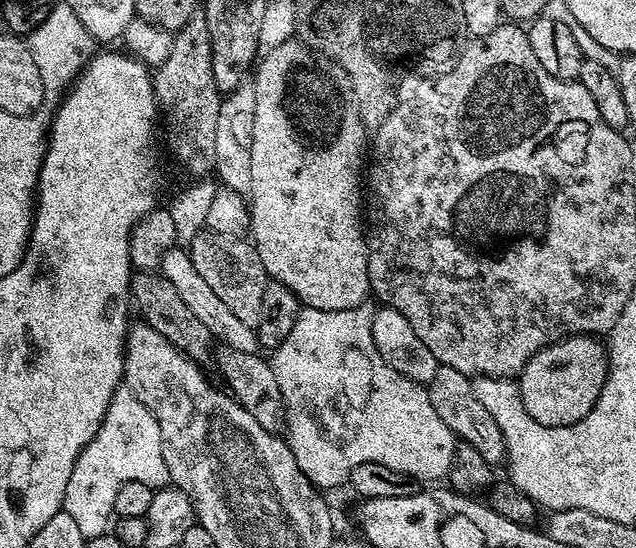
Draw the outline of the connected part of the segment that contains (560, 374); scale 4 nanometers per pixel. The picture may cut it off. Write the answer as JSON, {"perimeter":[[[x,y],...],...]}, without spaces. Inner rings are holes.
{"perimeter":[[[573,335],[544,347],[518,376],[524,408],[547,427],[569,427],[594,409],[608,376],[608,353],[599,338]]]}

